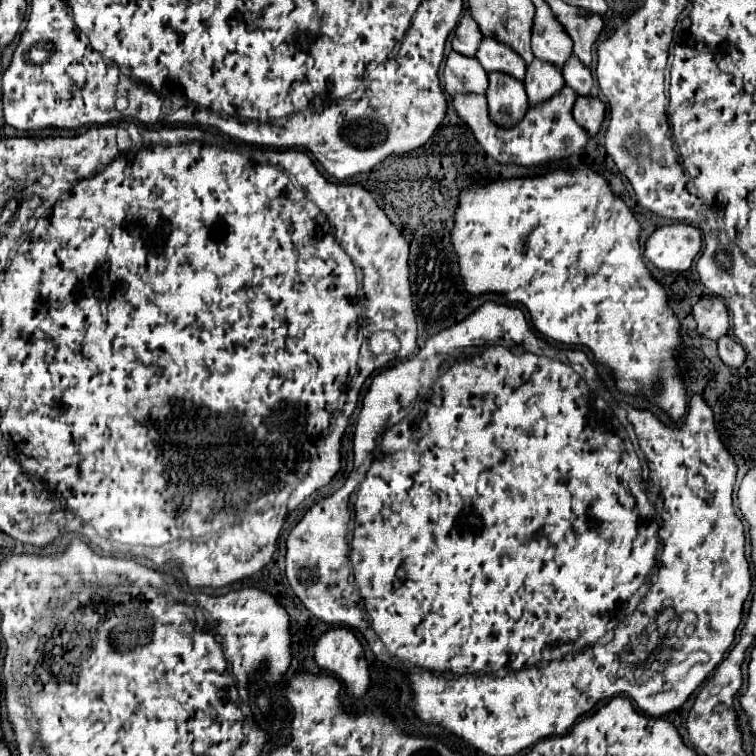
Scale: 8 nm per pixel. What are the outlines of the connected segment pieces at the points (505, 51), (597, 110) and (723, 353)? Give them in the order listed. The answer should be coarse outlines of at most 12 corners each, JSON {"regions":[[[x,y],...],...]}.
{"regions":[[[484,39],[476,59],[486,73],[506,73],[518,81],[526,65],[508,45]],[[578,97],[574,119],[594,137],[604,121],[598,97]],[[730,335],[718,339],[718,355],[728,367],[740,367],[744,347]]]}

